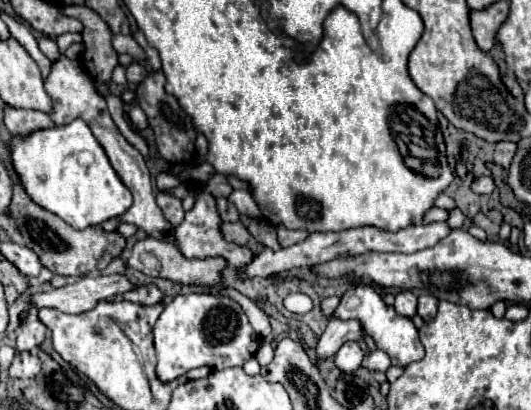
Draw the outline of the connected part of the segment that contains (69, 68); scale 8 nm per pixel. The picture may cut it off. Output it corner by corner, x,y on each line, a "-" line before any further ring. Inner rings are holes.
66,33
66,35
60,35
56,39
62,57
52,65
52,71
50,71
48,79
44,81
46,93
50,95
52,105
54,105
50,119
56,125
66,125
66,123
70,123
76,117
86,121
86,125
92,129
94,137
104,147
104,151
106,151
108,159
110,159
114,171
118,173
120,181
130,189
130,193
134,197
132,207
124,215
120,215
118,221
120,223
134,223
140,229
144,229
150,237
174,243
174,233
172,233
174,227
170,227
170,223
166,223
166,219
162,219
162,211
160,211
160,207
154,201
154,189
152,189
152,183
150,183
150,173
148,173
148,167
146,167
142,155
138,155
138,151
134,151
134,147
130,147
130,143
126,143
126,139
122,139
122,133
118,131
118,127
114,127
114,121
110,119
110,111
106,107
106,101
96,93
96,87
94,87
94,81
92,81
90,73
82,67
80,61
72,61
72,59
68,59
64,55
64,51
72,43
76,43
78,39
82,39
80,33

